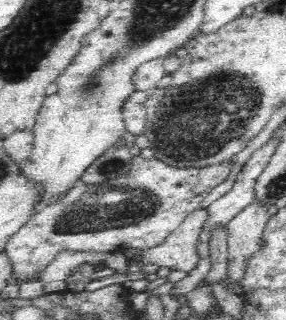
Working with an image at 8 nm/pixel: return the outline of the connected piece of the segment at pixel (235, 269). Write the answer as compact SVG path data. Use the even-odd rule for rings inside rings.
M255 199L228 220L228 276L231 282L241 278L245 261L259 246L267 221L269 204Z

